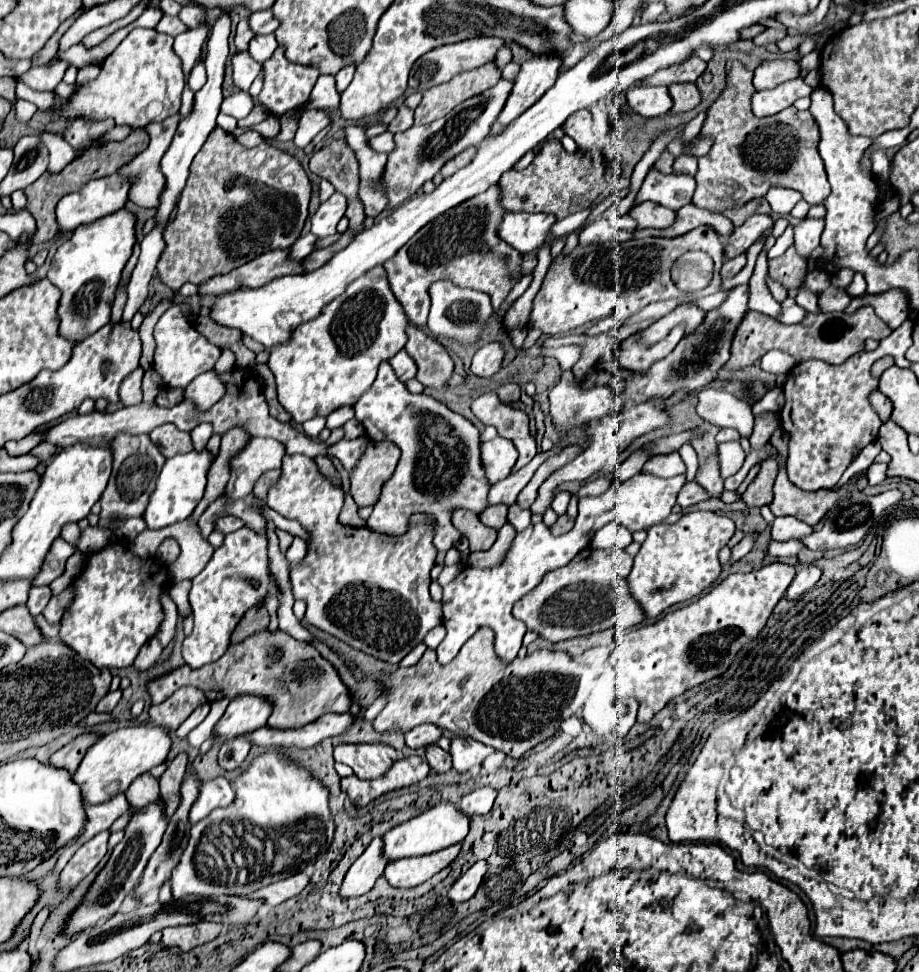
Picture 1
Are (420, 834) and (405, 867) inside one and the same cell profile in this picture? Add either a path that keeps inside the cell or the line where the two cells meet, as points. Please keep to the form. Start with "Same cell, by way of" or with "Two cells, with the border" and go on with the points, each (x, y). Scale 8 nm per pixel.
Two cells, with the border (389, 861), (432, 854), (432, 852), (438, 852), (438, 850), (443, 850), (448, 846), (461, 843)

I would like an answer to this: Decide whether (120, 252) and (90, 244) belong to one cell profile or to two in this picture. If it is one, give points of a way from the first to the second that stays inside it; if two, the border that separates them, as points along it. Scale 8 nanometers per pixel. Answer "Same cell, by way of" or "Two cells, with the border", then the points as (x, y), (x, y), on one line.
Same cell, by way of (120, 253)

